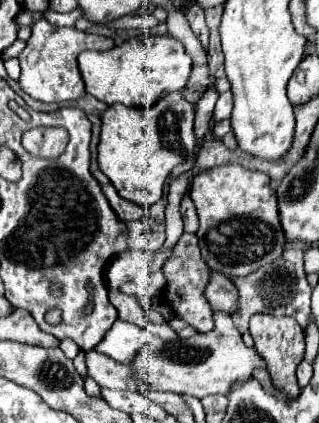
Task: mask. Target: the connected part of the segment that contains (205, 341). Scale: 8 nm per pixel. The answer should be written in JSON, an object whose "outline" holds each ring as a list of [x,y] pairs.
{"outline":[[[213,313],[215,319],[215,329],[205,335],[195,335],[189,339],[177,339],[177,341],[163,341],[155,337],[147,347],[143,347],[137,355],[137,359],[131,363],[135,377],[145,381],[151,389],[161,389],[161,391],[173,391],[173,393],[189,393],[197,399],[203,399],[207,395],[229,395],[233,391],[233,385],[239,381],[249,381],[253,377],[255,369],[265,369],[263,357],[255,351],[255,347],[247,347],[241,339],[241,333],[235,329],[233,321],[225,313]]]}

